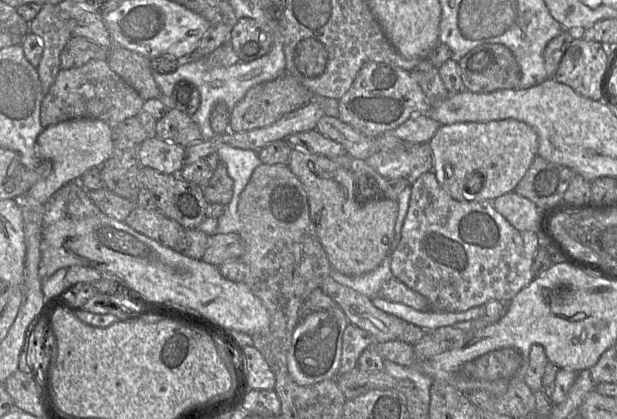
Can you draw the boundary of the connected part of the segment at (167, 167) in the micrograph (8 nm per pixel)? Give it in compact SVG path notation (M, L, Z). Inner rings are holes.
M149 136L137 146L137 157L141 167L178 175L186 163L186 148L156 136Z

